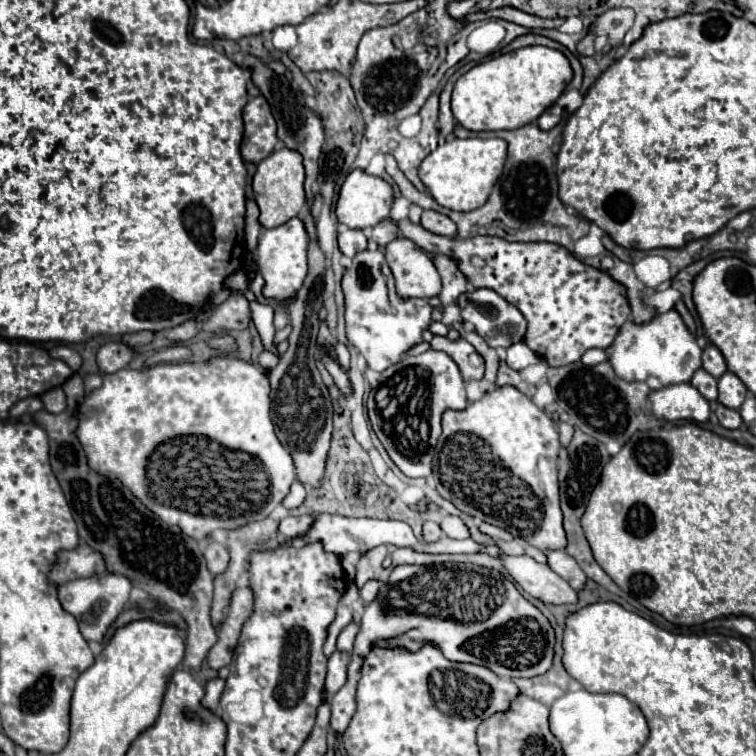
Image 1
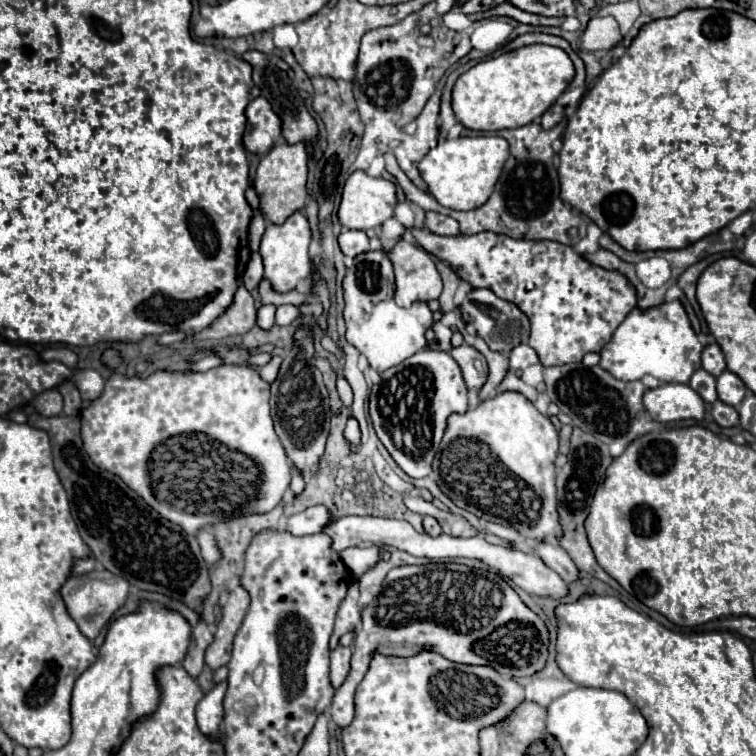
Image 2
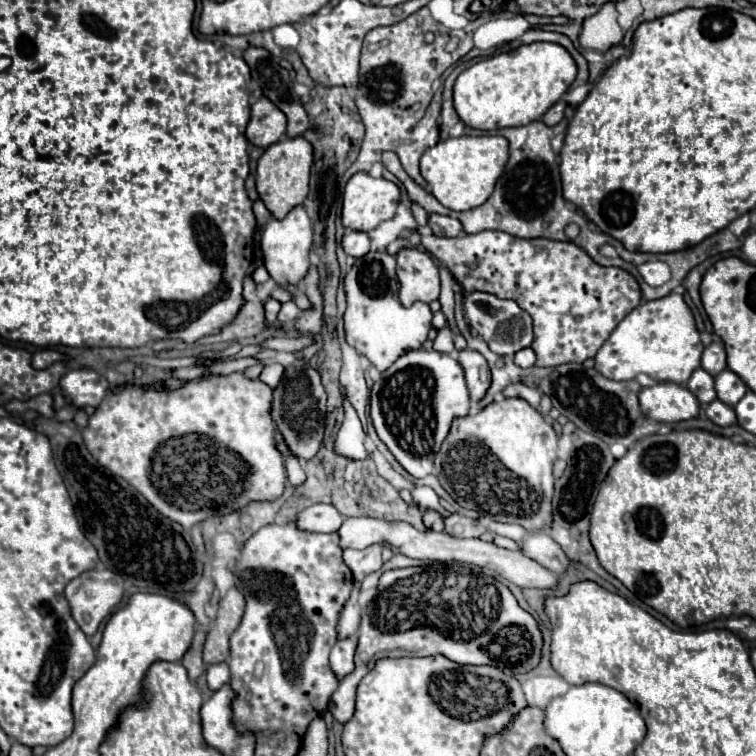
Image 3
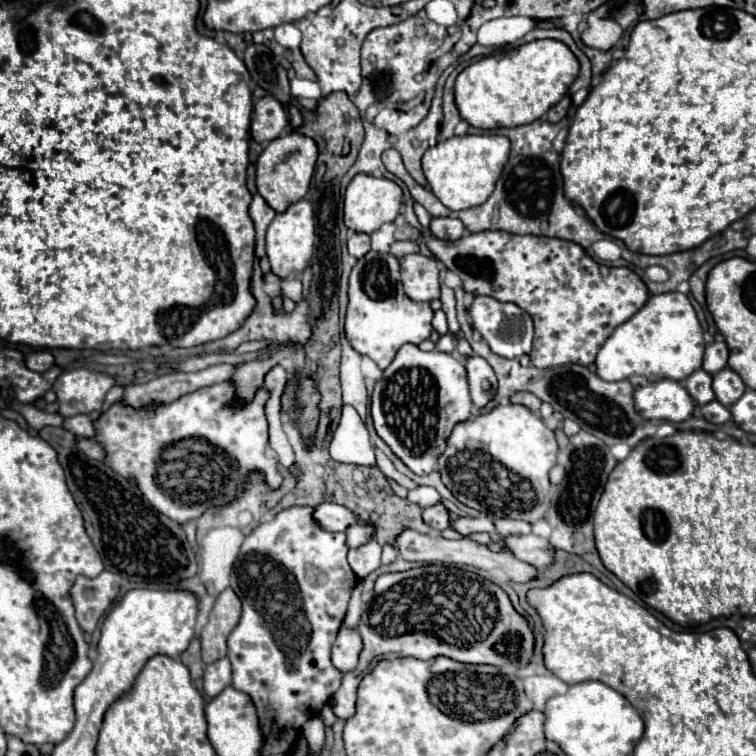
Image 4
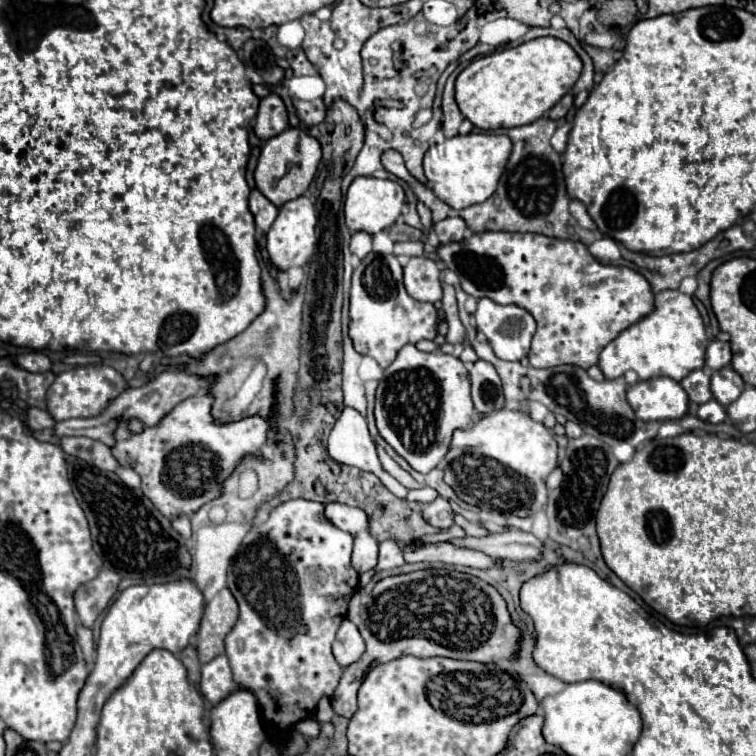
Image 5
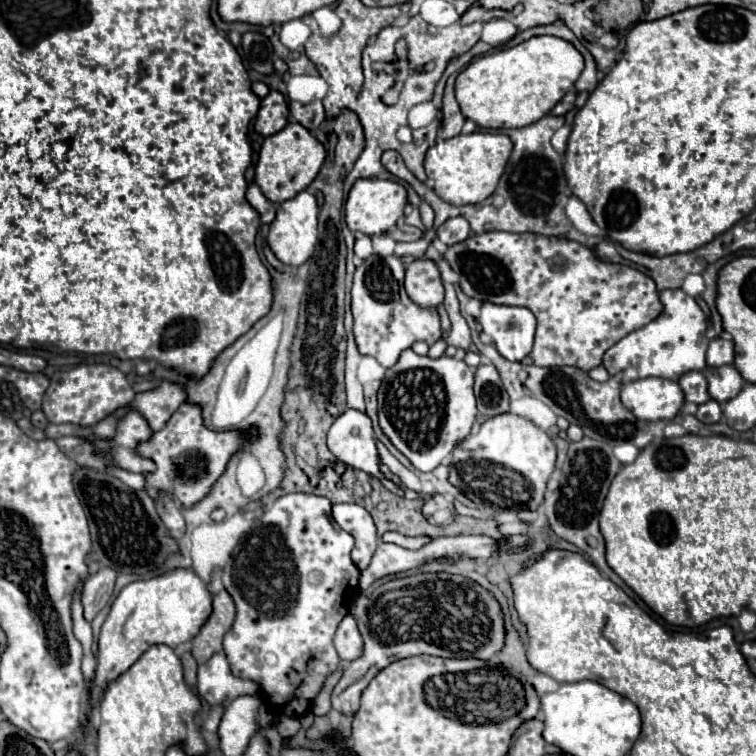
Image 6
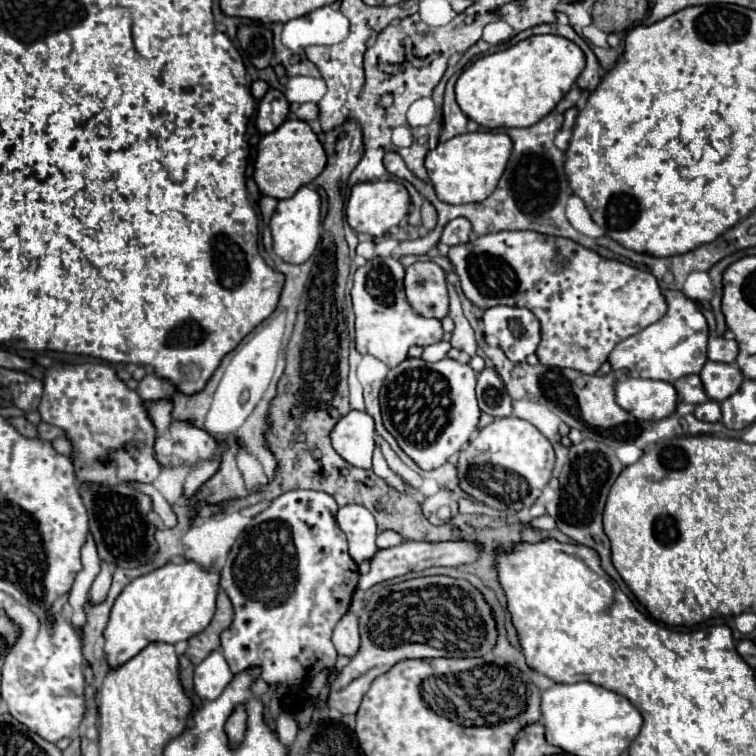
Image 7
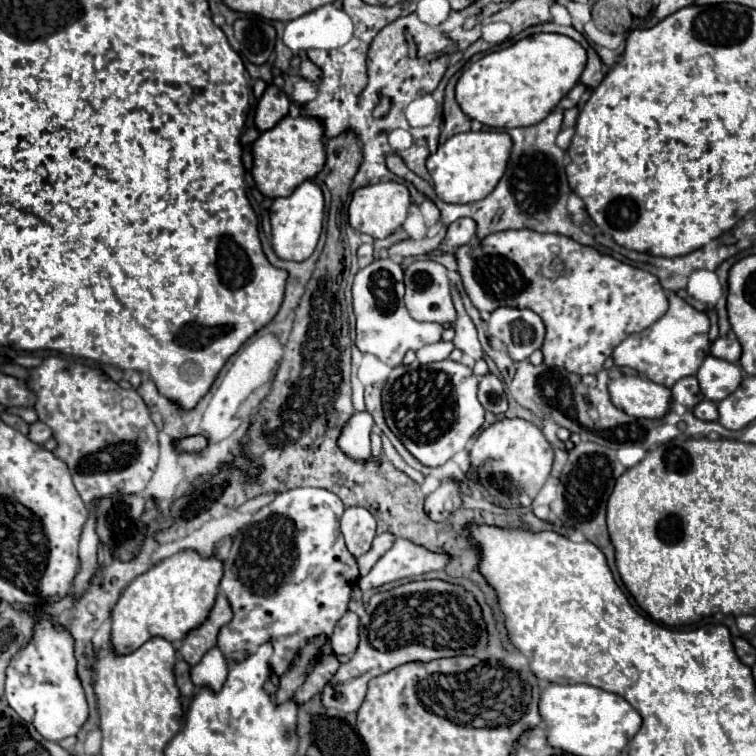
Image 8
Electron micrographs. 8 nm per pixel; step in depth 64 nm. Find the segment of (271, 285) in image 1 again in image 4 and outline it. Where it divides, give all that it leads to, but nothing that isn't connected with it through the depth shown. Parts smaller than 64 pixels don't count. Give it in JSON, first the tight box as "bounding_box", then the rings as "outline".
{"bounding_box":[266,200,316,278],"outline":[[[300,200],[292,204],[284,214],[276,214],[266,230],[266,256],[270,260],[270,268],[278,278],[288,278],[292,272],[304,272],[308,260],[316,250],[316,216],[313,205],[308,200]]]}

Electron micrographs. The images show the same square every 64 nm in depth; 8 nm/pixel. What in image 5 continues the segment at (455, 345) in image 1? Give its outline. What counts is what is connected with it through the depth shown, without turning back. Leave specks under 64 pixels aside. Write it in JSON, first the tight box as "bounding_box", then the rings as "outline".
{"bounding_box":[470,360,504,414],"outline":[[[476,360],[470,366],[470,380],[472,380],[474,408],[480,414],[490,414],[490,412],[502,408],[502,404],[504,404],[502,384],[490,362]]]}

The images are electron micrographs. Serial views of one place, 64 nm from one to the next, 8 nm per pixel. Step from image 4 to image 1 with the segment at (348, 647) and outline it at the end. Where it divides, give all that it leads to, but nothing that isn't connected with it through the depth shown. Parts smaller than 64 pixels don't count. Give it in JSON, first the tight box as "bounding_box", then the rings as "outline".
{"bounding_box":[326,652,350,694],"outline":[[[334,652],[328,658],[328,674],[326,674],[326,690],[330,694],[336,694],[344,682],[346,682],[346,670],[348,670],[350,656],[346,652]]]}

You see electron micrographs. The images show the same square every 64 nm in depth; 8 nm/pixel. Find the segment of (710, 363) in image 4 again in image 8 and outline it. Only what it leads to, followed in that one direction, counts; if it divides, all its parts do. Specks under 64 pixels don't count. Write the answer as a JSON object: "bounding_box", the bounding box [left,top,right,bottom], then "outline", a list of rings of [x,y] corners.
{"bounding_box":[710,336,742,362],"outline":[[[718,336],[712,344],[710,344],[710,356],[728,360],[728,362],[738,362],[742,354],[742,346],[736,338],[722,338]]]}

